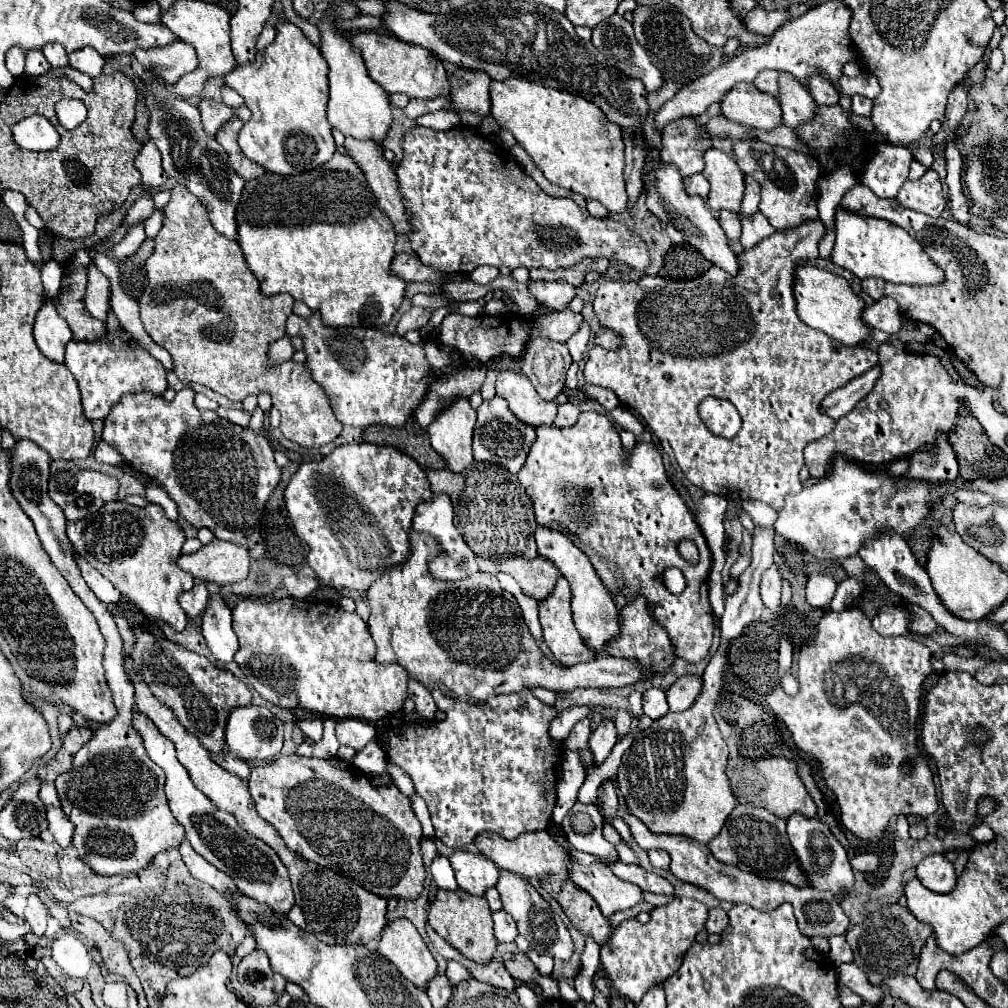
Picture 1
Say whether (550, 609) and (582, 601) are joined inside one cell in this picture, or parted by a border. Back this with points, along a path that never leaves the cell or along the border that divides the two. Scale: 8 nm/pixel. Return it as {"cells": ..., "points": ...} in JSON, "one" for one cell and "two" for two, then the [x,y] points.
{"cells":"two","points":[[562,575],[568,580],[572,590],[572,615],[574,615],[575,626],[584,643],[587,643],[588,647],[592,648],[592,651],[599,652]]}

